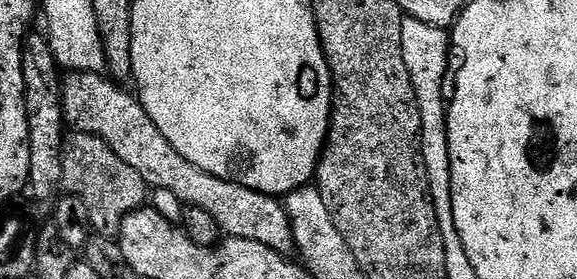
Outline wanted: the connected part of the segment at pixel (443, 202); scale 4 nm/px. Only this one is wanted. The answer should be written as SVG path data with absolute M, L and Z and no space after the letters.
M404 17L401 28L401 48L405 56L405 64L409 68L409 76L413 80L413 88L417 92L417 104L421 112L421 128L423 129L423 159L427 169L427 179L431 185L431 199L437 212L437 224L445 240L445 256L451 254L451 258L463 258L465 248L461 244L457 224L453 224L451 165L449 164L449 136L447 135L448 103L445 101L445 94L443 98L443 81L447 78L447 46L449 50L447 30L438 30L436 26L430 26L416 18Z

